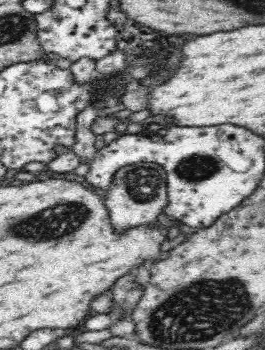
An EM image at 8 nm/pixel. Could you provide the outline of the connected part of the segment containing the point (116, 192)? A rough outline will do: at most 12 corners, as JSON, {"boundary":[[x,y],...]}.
{"boundary":[[123,167],[105,195],[117,233],[160,220],[166,172]]}

